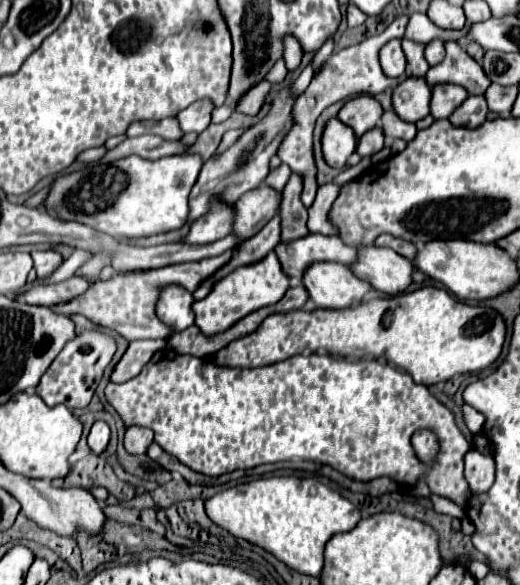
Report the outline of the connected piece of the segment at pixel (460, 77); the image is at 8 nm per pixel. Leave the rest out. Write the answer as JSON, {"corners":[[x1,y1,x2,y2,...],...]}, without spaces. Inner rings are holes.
{"corners":[[453,40,445,42,445,60,429,68,425,80,429,86,439,82,453,82,463,86,469,94,483,94,490,85,481,64,471,60,471,56,467,56,467,52]]}

